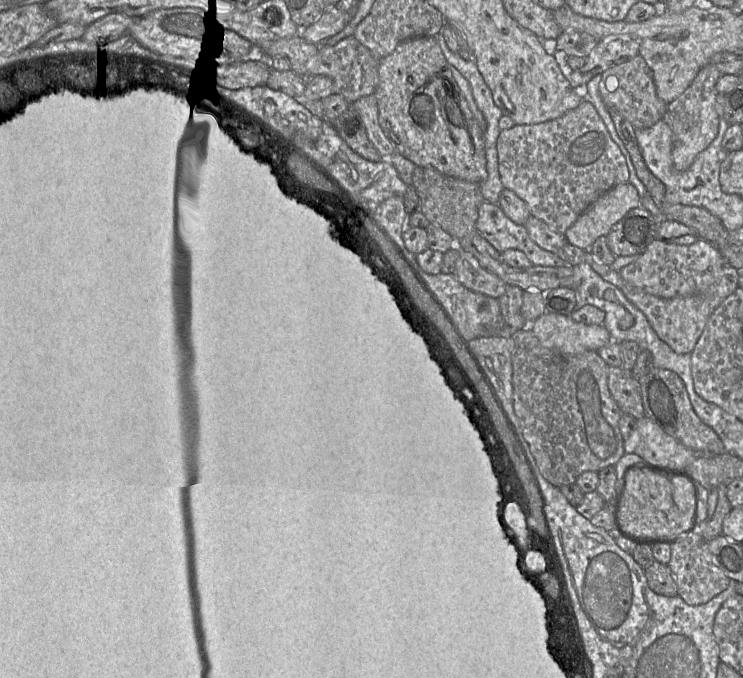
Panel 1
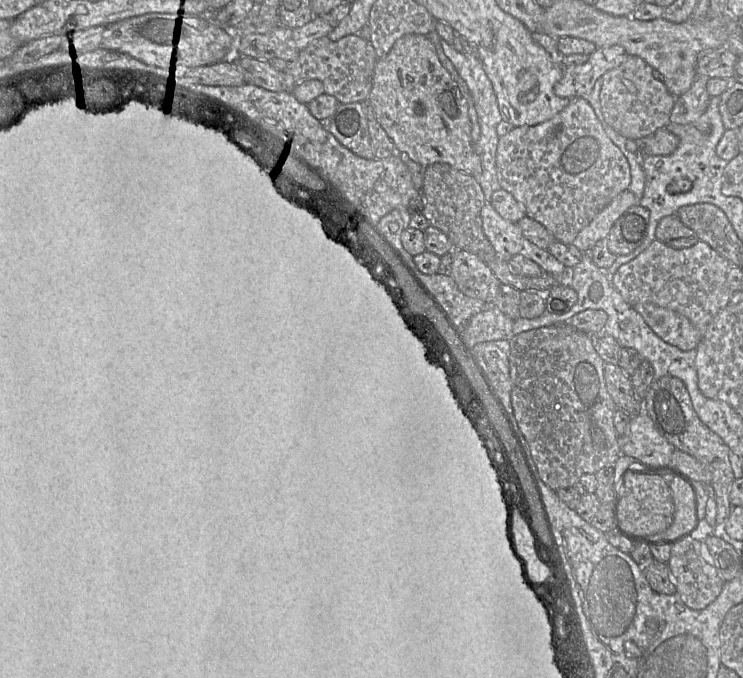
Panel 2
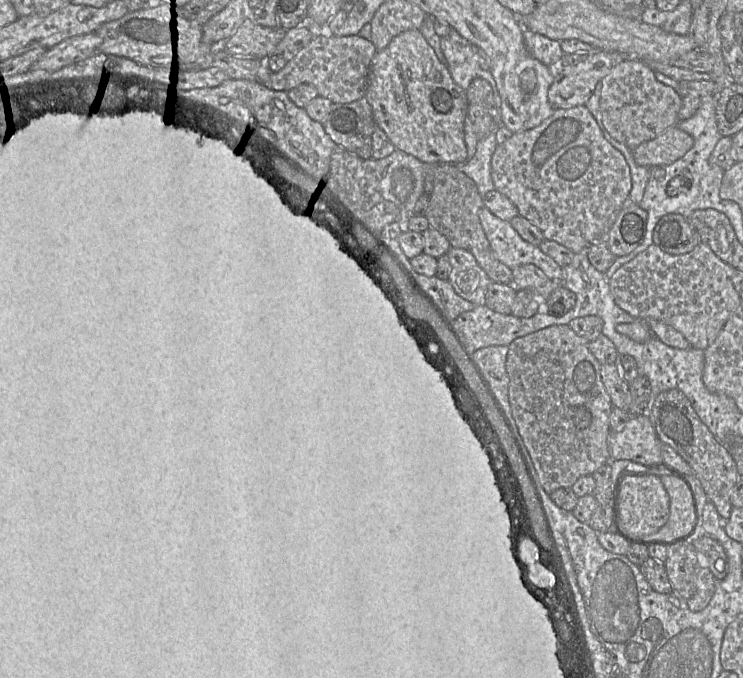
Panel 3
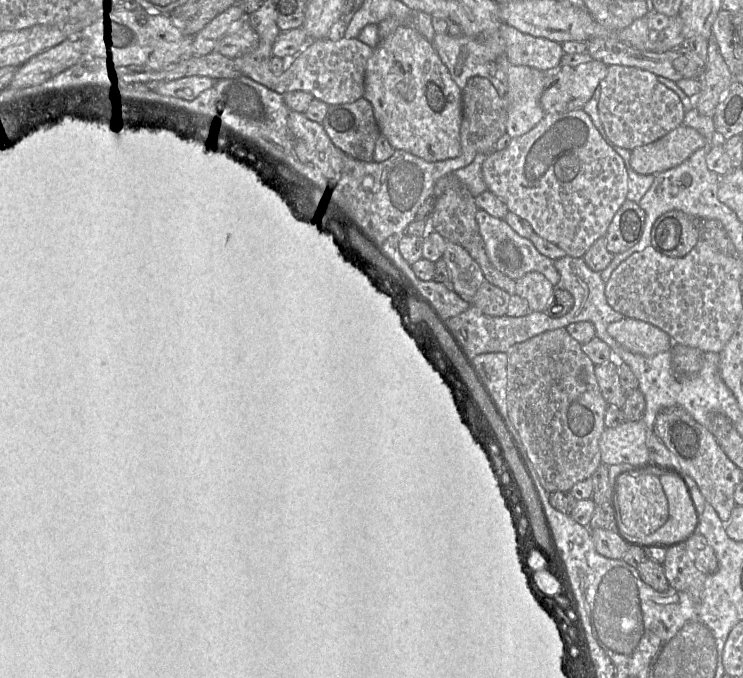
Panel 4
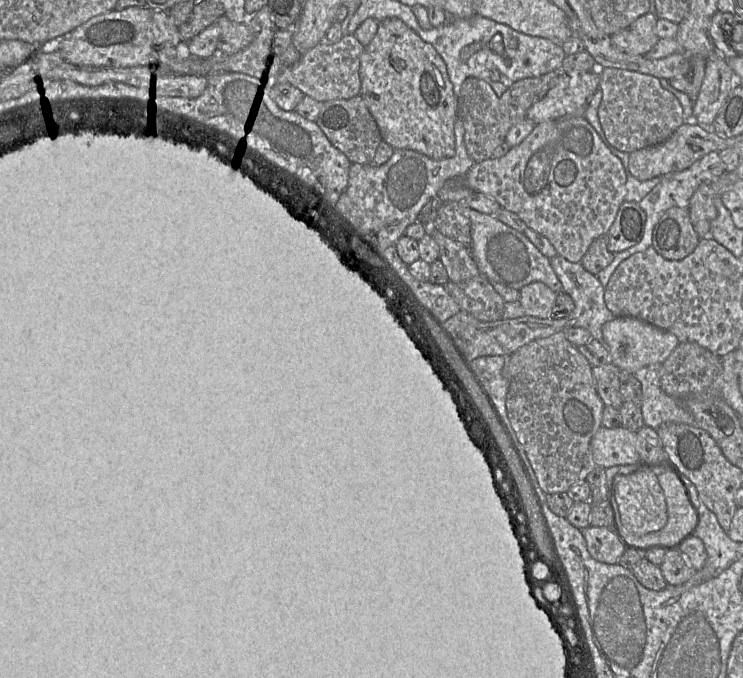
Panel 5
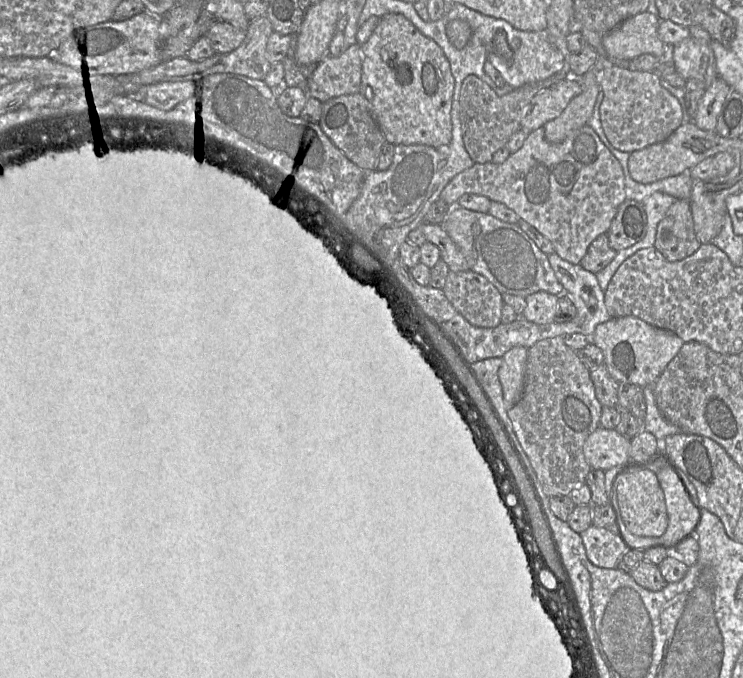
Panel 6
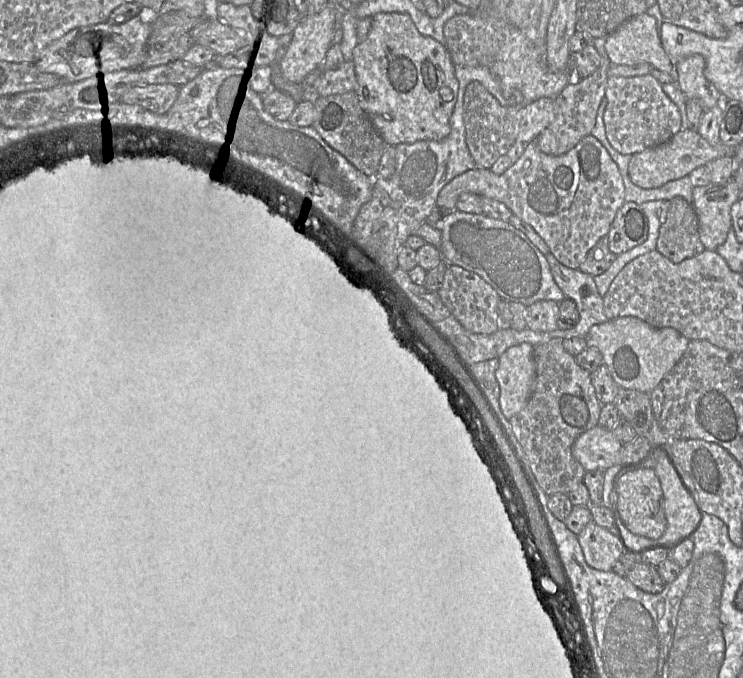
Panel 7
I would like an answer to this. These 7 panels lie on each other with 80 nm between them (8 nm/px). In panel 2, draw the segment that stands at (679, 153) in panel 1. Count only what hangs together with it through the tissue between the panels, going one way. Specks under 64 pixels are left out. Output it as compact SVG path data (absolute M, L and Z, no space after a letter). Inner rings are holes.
M706 76L697 77L687 92L676 97L670 115L671 123L692 124L702 133L710 132L711 125L706 114L711 98L706 89L709 79Z

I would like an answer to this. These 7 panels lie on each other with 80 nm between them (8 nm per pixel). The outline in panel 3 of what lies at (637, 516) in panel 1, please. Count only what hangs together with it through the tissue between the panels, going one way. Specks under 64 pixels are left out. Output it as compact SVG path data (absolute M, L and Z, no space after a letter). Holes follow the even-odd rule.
M654 475L625 476L618 488L618 525L627 535L641 538L656 533L669 519L670 499L660 477Z

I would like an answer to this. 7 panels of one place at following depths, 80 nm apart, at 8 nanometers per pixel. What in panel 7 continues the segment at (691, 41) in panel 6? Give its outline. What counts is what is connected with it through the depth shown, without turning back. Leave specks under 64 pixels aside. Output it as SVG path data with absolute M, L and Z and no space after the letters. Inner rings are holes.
M699 54L685 57L675 65L676 85L687 99L698 99L703 111L721 104L723 99L716 87L706 79L705 66L705 59Z

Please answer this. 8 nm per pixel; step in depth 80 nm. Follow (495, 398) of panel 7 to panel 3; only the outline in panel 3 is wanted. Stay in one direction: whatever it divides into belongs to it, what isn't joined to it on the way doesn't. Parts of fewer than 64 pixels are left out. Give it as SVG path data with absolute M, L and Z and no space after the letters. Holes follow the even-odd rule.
M505 345L480 348L472 354L472 359L488 382L510 423L515 420L509 401L509 376L506 370L508 349Z

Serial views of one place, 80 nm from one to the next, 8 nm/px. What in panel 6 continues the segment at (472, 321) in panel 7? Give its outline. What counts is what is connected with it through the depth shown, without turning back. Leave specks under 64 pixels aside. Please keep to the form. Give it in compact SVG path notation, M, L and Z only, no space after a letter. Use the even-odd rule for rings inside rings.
M449 271L444 287L445 296L469 323L477 327L496 327L501 322L504 301L498 289L484 276L474 271Z

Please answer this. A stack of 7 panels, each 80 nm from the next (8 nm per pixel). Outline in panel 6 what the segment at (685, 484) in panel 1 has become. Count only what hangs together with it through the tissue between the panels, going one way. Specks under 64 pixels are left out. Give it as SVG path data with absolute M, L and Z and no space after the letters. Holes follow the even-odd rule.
M660 462L661 469L657 477L665 495L668 513L668 527L661 536L638 536L630 533L622 519L616 521L620 536L631 548L644 548L659 544L679 544L694 531L700 521L700 507L689 499L684 486L675 471L667 462Z

